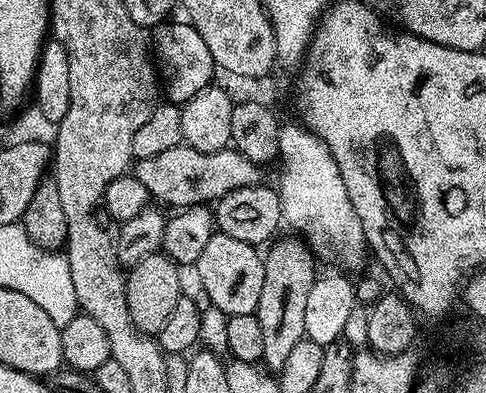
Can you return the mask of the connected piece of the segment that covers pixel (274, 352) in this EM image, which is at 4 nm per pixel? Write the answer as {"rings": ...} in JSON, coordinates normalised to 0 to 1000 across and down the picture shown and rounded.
{"rings":[[[601,601],[586,611],[576,608],[562,608],[541,644],[539,751],[531,758],[523,796],[531,809],[531,830],[539,830],[539,926],[551,941],[572,941],[588,931],[588,911],[605,891],[605,880],[613,880],[613,870],[628,863],[630,763],[640,723],[654,705],[650,667],[642,656],[640,636],[623,621],[623,608],[607,611]]]}

